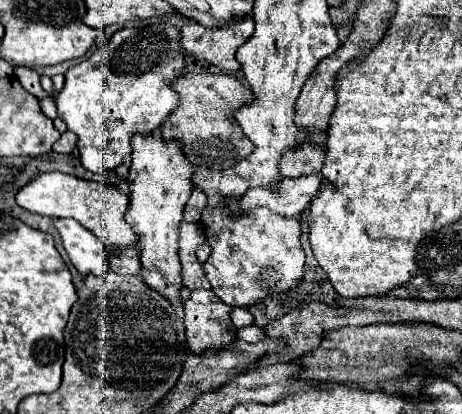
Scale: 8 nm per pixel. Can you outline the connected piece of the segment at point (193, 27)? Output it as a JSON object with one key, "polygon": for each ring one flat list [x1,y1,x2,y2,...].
{"polygon":[[252,16,242,18,240,22,226,24,220,30,206,30,204,26,192,22,184,24,180,30,180,46,194,58,214,64,220,70,238,72,240,64,236,62,236,50,252,36,254,20]]}

